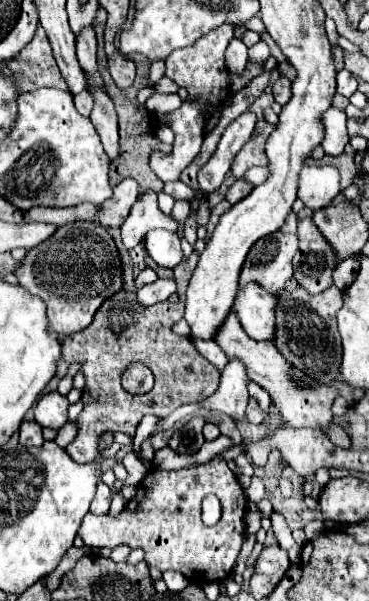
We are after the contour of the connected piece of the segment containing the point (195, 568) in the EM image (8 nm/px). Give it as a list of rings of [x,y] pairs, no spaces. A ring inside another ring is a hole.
[[[215,455],[211,461],[191,469],[151,469],[137,485],[135,497],[127,501],[125,509],[117,517],[97,517],[87,513],[79,535],[85,545],[93,549],[115,549],[119,545],[127,545],[131,549],[141,547],[149,567],[157,567],[159,571],[173,569],[183,573],[191,583],[205,585],[223,581],[233,573],[245,539],[247,503],[249,501],[237,475],[227,467],[227,461],[221,459],[221,455]],[[211,493],[221,501],[221,519],[215,527],[205,527],[201,521],[201,501]]]

